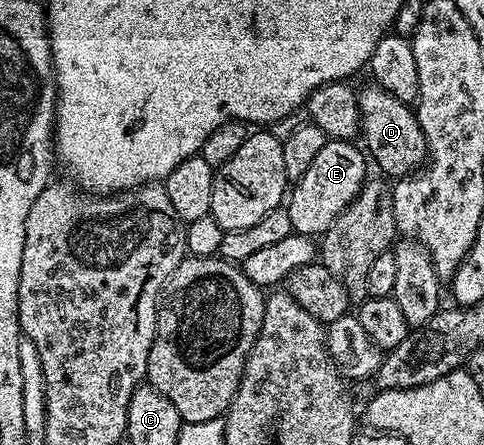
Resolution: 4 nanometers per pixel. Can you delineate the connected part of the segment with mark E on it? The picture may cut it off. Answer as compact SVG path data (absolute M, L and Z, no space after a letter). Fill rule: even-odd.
M327 140L316 159L312 159L312 167L308 167L308 171L304 171L301 179L293 182L289 190L285 208L292 219L294 232L306 237L328 232L335 219L357 199L358 192L366 184L366 165L367 154L354 141Z

